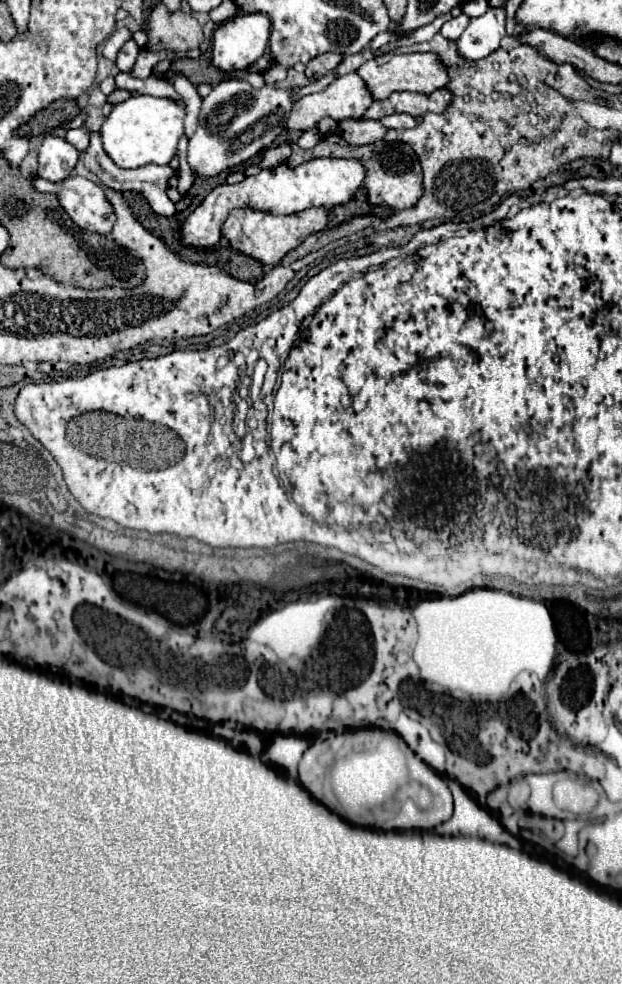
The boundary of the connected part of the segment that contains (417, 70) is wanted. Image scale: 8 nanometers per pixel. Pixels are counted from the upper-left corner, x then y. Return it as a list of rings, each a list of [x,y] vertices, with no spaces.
[[[385,54],[365,62],[357,70],[357,74],[365,80],[375,100],[385,100],[393,92],[403,92],[403,90],[431,94],[449,84],[447,66],[439,60],[437,54]]]

